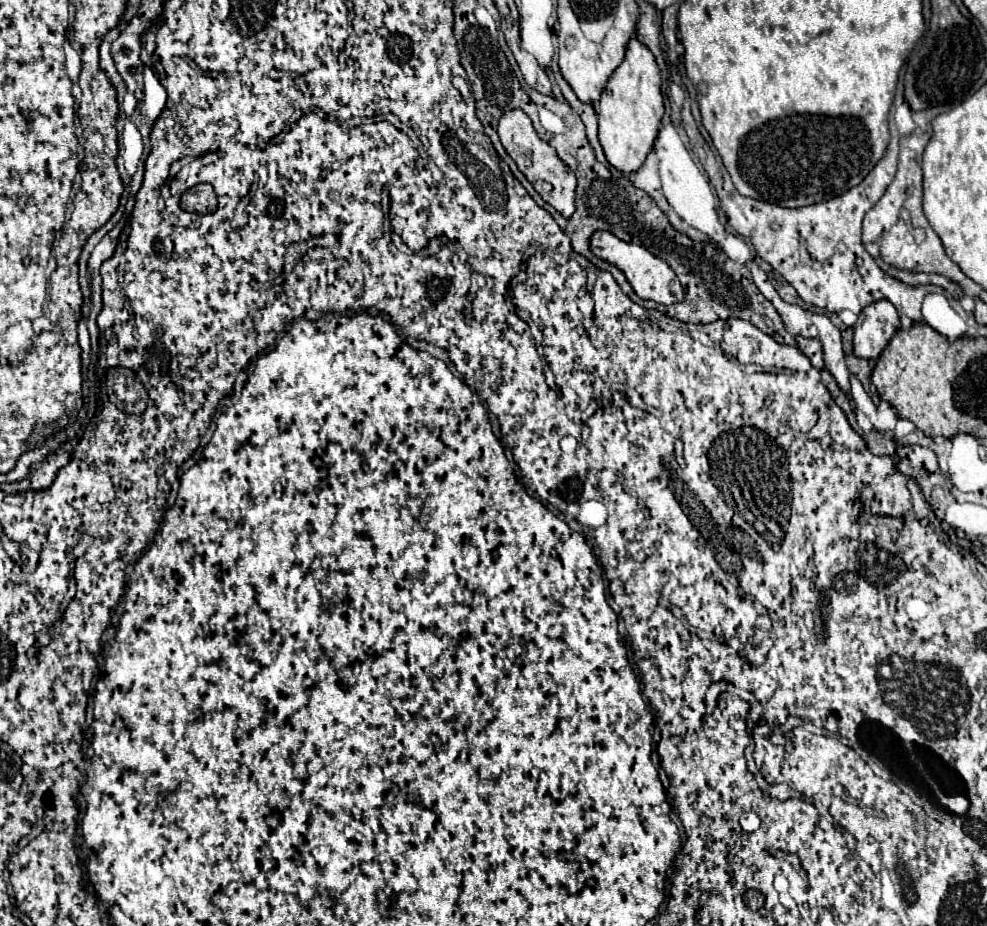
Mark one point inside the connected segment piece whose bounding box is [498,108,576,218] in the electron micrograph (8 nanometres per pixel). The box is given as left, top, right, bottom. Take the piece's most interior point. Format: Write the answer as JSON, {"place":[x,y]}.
{"place":[552,179]}

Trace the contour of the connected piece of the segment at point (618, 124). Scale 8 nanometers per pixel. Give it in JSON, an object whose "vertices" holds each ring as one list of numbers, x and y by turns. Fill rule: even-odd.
{"vertices":[[630,38,626,44,626,56,622,64,612,72,602,96,598,112,598,138,608,162,622,170,638,170,654,146,660,118,664,114,662,78,654,54,638,38]]}

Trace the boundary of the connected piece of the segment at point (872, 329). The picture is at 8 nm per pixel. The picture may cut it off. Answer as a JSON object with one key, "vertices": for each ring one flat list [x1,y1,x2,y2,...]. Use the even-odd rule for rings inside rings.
{"vertices":[[888,300,866,306,854,324,854,354,868,360,878,358,898,328,900,316]]}

